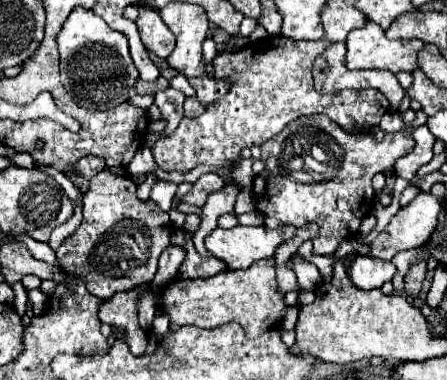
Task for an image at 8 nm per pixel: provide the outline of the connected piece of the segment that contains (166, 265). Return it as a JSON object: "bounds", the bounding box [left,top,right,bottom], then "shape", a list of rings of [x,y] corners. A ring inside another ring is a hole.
{"bounds":[151,245,185,291],"shape":[[[175,245],[173,249],[165,249],[165,253],[161,253],[161,261],[159,261],[159,269],[157,269],[157,277],[153,279],[151,287],[157,291],[157,289],[163,289],[167,283],[171,283],[175,277],[177,277],[177,271],[185,259],[185,249]]]}

